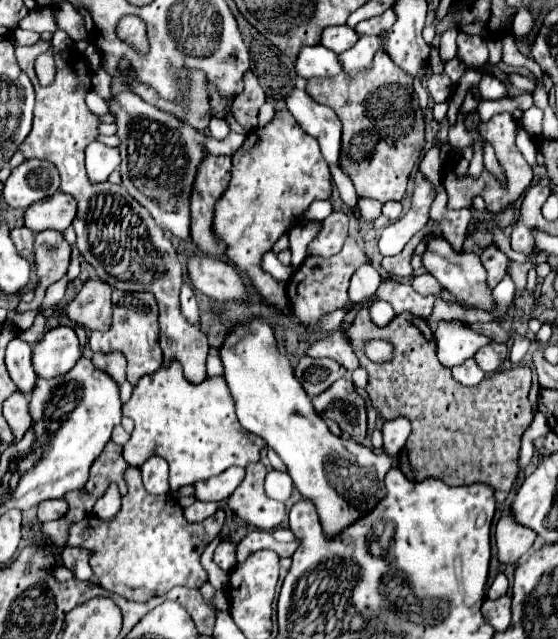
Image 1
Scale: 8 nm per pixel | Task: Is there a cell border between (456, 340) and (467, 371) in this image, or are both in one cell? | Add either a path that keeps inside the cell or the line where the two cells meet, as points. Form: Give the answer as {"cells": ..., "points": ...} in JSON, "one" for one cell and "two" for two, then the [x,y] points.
{"cells":"two","points":[[451,369],[454,366],[458,366],[458,364],[462,364],[462,362],[465,362],[467,359],[474,357]]}

